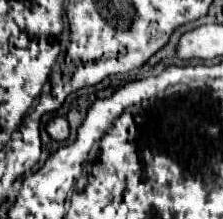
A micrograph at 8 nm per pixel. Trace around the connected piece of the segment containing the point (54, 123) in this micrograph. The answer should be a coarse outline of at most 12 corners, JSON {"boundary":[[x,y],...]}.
{"boundary":[[53,117],[47,123],[47,133],[55,141],[69,137],[65,117]]}

